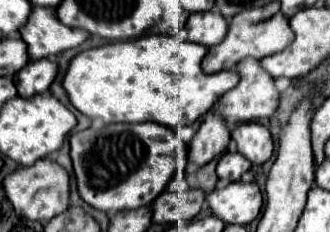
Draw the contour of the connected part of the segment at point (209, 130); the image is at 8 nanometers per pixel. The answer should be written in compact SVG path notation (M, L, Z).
M207 112L197 126L195 138L189 144L189 162L195 162L199 166L211 162L215 156L225 152L229 140L231 134L221 116L213 116L211 112Z

